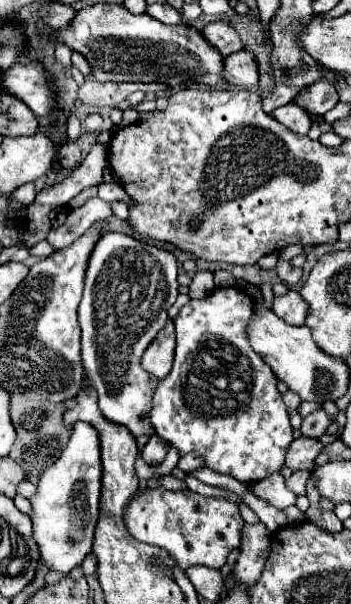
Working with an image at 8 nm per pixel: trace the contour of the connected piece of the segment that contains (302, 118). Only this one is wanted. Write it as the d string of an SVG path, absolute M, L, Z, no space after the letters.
M287 103L283 107L277 107L273 113L271 113L281 125L285 125L287 129L299 133L299 135L307 135L309 127L311 127L311 119L309 119L309 113L305 109L301 109L297 103Z

